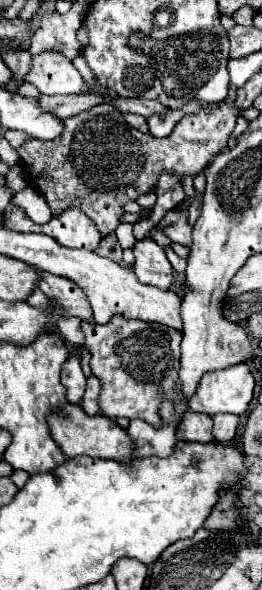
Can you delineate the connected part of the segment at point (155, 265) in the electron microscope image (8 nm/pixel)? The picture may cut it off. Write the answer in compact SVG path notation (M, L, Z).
M144 239L134 243L132 251L136 255L134 273L138 281L142 281L144 285L154 285L158 289L170 289L174 275L172 265L164 255L164 249L152 239Z

